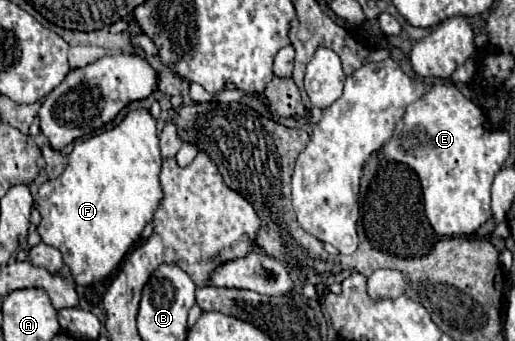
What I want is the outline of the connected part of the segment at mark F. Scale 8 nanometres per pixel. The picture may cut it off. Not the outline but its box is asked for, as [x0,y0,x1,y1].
[36,109,164,287]

